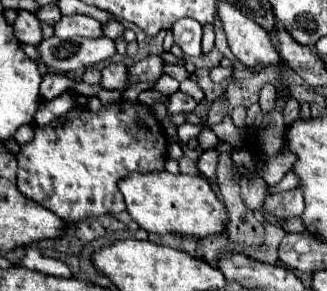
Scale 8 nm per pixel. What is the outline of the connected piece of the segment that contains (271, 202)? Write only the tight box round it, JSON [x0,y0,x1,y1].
[264,189,304,217]

